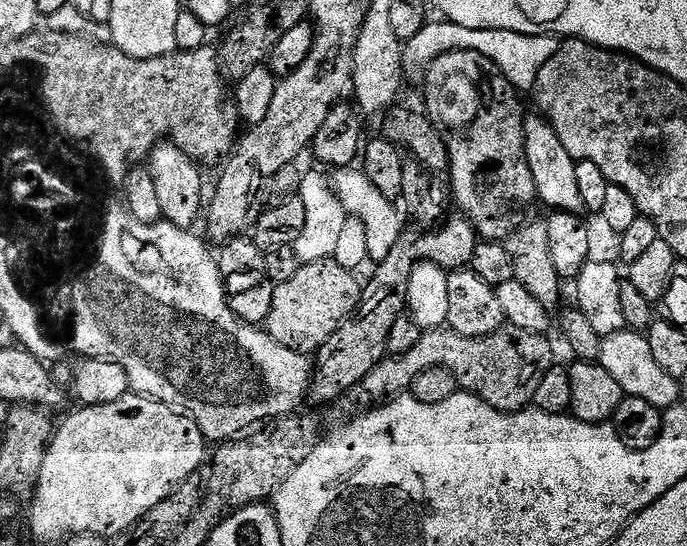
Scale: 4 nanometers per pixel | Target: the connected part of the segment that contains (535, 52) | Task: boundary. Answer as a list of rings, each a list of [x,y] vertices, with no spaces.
[[[429,22],[424,25],[414,38],[410,38],[403,45],[404,67],[403,71],[412,76],[419,77],[422,70],[427,69],[429,64],[447,52],[466,50],[477,52],[486,58],[490,58],[502,70],[508,83],[518,90],[535,89],[538,82],[538,70],[550,62],[550,58],[556,53],[557,37],[549,34],[546,36],[527,36],[521,32],[507,32],[506,30],[466,30],[466,26],[449,24],[447,22]]]

